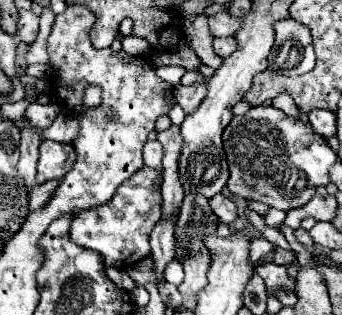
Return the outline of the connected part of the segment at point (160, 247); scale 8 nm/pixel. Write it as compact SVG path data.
M171 220L169 224L159 222L151 232L151 258L155 262L153 270L157 272L159 280L163 280L165 266L175 258L173 230L175 230L175 220Z

